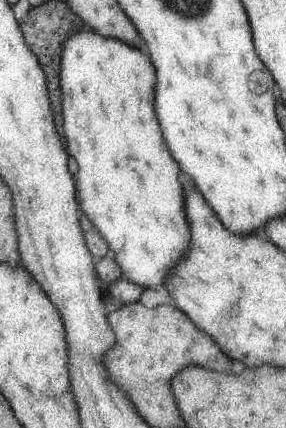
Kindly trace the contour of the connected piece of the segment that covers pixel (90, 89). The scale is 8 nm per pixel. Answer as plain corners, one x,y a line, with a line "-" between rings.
88,26
69,34
66,42
63,42
62,58
60,58
62,128
64,128
64,140
68,142
65,150
68,150
67,154
78,162
78,174
74,176
74,182
76,182
76,192
80,196
80,208
90,218
90,222
96,226
96,230
104,236
104,241
108,243
108,246
114,250
115,259
123,272
123,278
140,285
142,288
163,285
167,274
171,273
172,268
175,268
189,251
190,242
189,222
185,215
182,186
180,186
180,180
178,180
180,168
178,168
178,164
174,162
172,154
168,152
168,148
164,144
164,138
162,138
162,132
160,132
160,126
158,126
158,120
156,120
156,114
154,114
154,84
156,84
156,76
154,76
151,58
143,50
127,42
117,38
104,38

